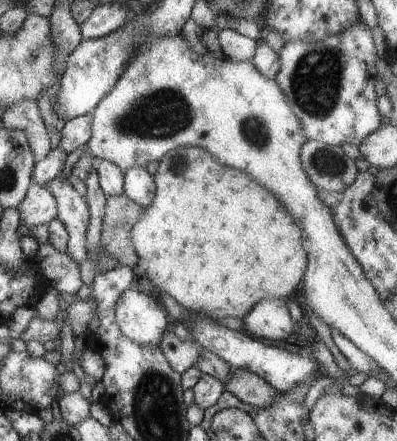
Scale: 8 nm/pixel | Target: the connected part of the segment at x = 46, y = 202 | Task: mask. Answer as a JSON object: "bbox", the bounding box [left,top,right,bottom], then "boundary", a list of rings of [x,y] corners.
{"bbox":[19,182,57,229],"boundary":[[[32,182],[25,200],[19,205],[23,229],[38,224],[48,224],[57,219],[56,198],[44,186]]]}

